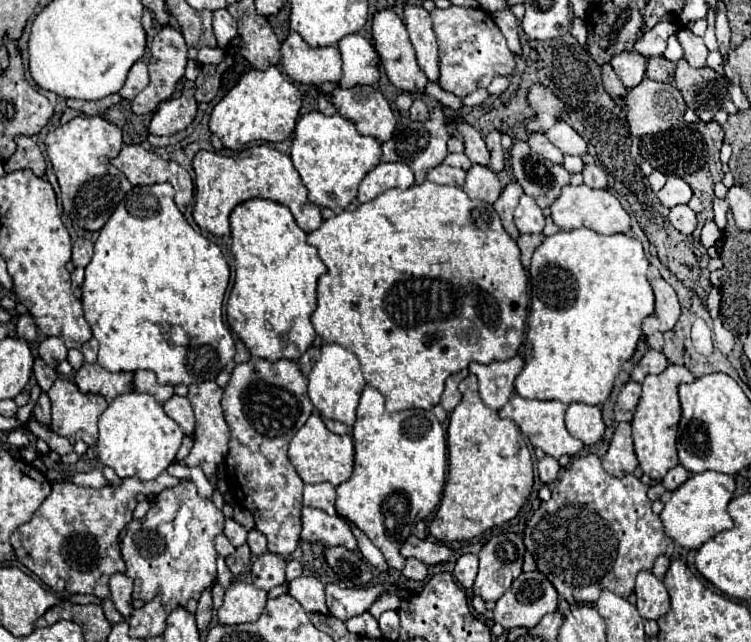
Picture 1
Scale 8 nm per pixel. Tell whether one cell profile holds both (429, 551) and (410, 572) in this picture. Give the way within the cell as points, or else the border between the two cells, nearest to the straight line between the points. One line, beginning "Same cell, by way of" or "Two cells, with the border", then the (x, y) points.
Two cells, with the border (406, 559), (411, 557), (417, 558), (418, 560), (420, 560), (420, 562), (423, 562), (429, 569)

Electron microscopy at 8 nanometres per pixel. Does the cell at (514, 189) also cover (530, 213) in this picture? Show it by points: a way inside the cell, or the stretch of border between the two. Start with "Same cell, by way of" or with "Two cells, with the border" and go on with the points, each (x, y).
Two cells, with the border (520, 234), (513, 221), (513, 213), (516, 209), (516, 206), (518, 205), (519, 199), (524, 194)

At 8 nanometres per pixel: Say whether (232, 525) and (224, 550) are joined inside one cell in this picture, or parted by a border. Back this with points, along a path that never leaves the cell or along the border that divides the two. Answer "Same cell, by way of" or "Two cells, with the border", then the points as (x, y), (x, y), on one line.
Two cells, with the border (223, 533), (226, 535), (226, 538), (228, 538), (228, 540), (232, 543), (232, 546), (235, 546), (235, 548)

